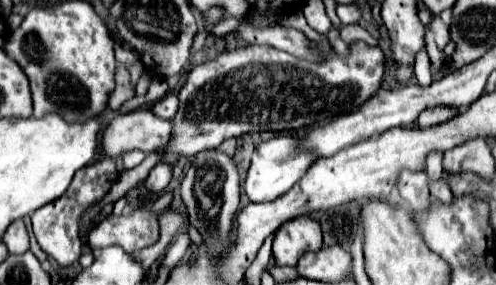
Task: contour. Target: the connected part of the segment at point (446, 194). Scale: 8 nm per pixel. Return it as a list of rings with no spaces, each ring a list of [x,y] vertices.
[[[436,179],[436,181],[430,181],[430,193],[436,195],[436,199],[440,201],[450,201],[452,199],[452,193],[448,189],[448,185],[442,181],[442,179]]]

